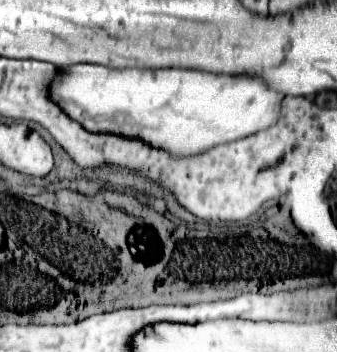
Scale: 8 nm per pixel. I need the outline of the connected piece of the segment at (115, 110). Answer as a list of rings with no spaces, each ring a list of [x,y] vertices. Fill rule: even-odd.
[[[79,65],[79,67],[67,67],[67,71],[55,79],[55,83],[51,83],[51,99],[55,99],[55,103],[59,103],[59,107],[63,107],[63,111],[67,111],[67,115],[71,115],[71,119],[83,123],[83,127],[87,127],[87,131],[125,131],[125,135],[139,135],[139,139],[147,139],[147,143],[155,143],[155,147],[167,147],[167,151],[171,151],[173,155],[195,155],[195,151],[205,151],[207,147],[215,147],[215,143],[229,143],[247,135],[253,135],[255,131],[261,131],[263,127],[275,125],[277,123],[277,109],[279,109],[279,101],[283,97],[279,97],[279,93],[267,91],[263,87],[261,79],[247,79],[243,75],[239,77],[231,77],[231,75],[211,75],[211,73],[203,73],[203,71],[135,71],[135,69],[127,69],[127,71],[111,71],[111,67],[95,67],[95,65]]]

